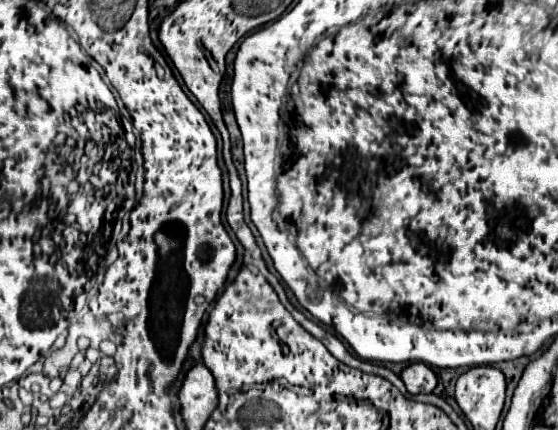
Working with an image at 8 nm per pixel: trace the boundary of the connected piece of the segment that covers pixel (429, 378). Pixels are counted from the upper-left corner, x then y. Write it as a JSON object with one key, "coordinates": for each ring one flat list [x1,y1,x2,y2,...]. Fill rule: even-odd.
{"coordinates":[[415,362,409,364,403,372,401,372,401,380,405,382,409,394,429,394,435,390,437,386,437,376,433,374,433,370,423,364,423,362]]}

